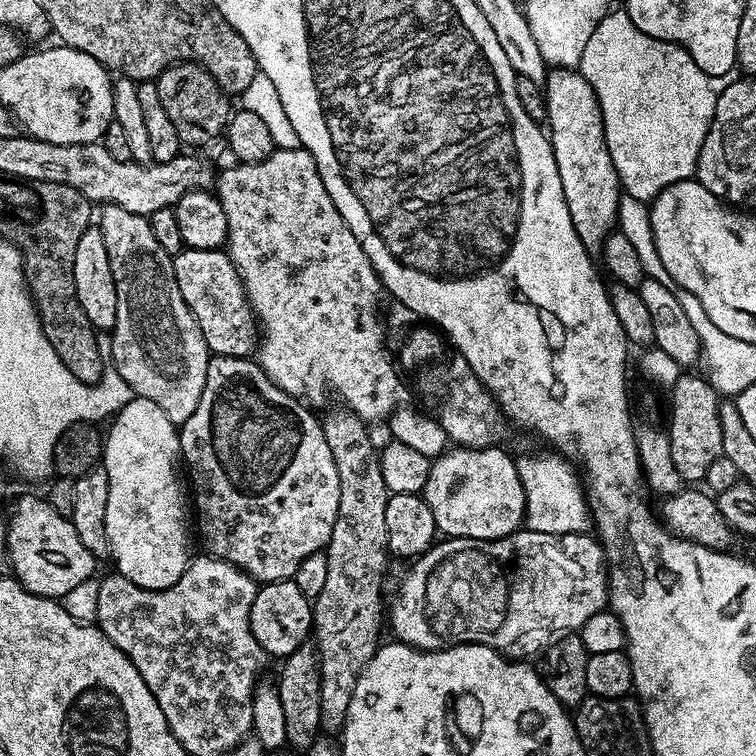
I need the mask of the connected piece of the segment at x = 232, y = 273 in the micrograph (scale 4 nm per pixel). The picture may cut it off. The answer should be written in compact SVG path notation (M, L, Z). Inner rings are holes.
M185 248L172 257L174 278L186 306L194 314L206 338L206 346L212 356L247 357L253 351L254 316L244 295L244 284L236 272L227 251L215 248Z

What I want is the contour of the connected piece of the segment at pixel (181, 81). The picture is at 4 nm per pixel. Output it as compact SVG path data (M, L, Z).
M169 64L156 77L154 83L158 98L162 98L162 110L166 110L170 122L174 122L174 130L178 130L181 145L208 144L219 132L221 135L227 129L230 115L229 97L201 64Z

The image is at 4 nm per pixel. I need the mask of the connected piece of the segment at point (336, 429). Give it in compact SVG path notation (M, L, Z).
M341 411L332 412L322 420L330 454L334 454L334 466L338 466L340 497L338 518L326 549L330 562L326 586L322 586L322 594L315 596L312 604L312 632L320 659L320 727L328 734L343 729L354 686L358 686L362 670L366 670L382 643L380 620L382 624L386 596L384 600L380 583L384 580L384 567L390 561L386 542L386 502L390 493L386 482L382 482L378 448L372 445L364 429L365 421Z

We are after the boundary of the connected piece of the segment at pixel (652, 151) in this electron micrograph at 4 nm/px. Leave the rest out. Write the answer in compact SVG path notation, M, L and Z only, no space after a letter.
M624 10L609 11L602 22L598 22L594 34L590 34L590 42L586 42L586 50L582 50L578 72L593 88L600 104L605 144L623 195L650 202L666 186L695 177L702 142L710 130L722 90L733 82L732 72L721 76L706 74L698 62L690 58L686 49L665 40L650 38L650 34L642 34Z

